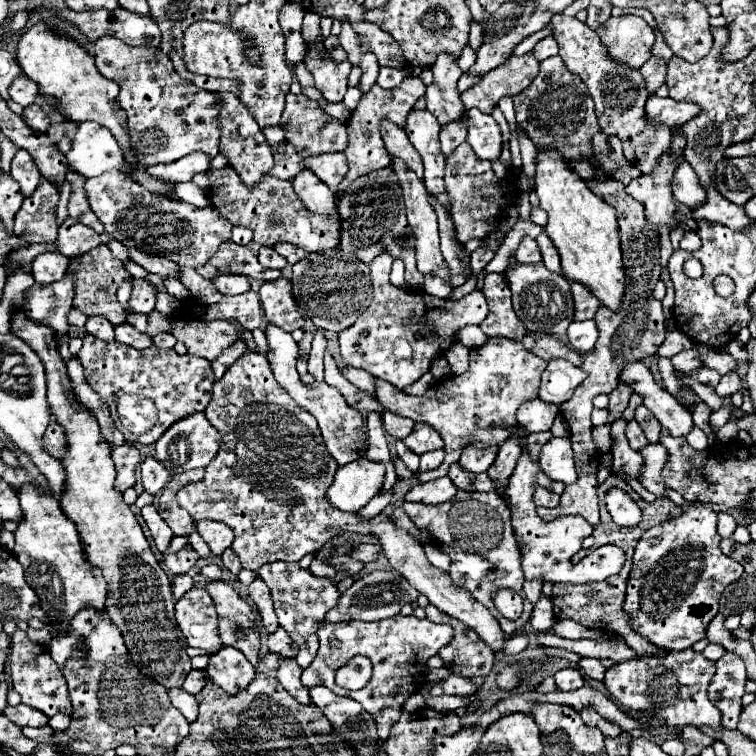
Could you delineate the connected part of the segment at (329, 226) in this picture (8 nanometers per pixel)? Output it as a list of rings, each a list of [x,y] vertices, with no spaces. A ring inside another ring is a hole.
[[[263,177],[259,181],[259,185],[241,187],[241,193],[237,195],[237,199],[215,199],[219,213],[229,219],[233,225],[249,225],[255,229],[255,241],[259,245],[267,245],[267,247],[275,247],[281,241],[293,243],[301,249],[305,249],[307,253],[315,253],[315,251],[323,251],[323,249],[331,249],[339,245],[339,213],[331,213],[331,217],[323,217],[323,215],[311,215],[311,211],[299,201],[299,197],[295,195],[291,181],[281,181],[281,179],[273,179],[273,177]],[[271,217],[283,219],[281,225],[273,225],[269,223]]]

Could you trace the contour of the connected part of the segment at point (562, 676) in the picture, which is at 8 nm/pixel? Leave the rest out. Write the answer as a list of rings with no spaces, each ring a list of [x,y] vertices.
[[[563,669],[555,675],[555,683],[559,691],[573,691],[583,687],[583,677],[577,669]]]

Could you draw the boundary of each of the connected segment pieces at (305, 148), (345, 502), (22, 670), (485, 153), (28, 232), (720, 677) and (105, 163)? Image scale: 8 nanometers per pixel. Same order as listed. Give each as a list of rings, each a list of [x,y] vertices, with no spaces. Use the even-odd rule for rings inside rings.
[[[287,95],[285,111],[281,115],[281,129],[285,131],[285,139],[297,147],[297,153],[301,157],[311,157],[319,153],[331,153],[331,151],[345,151],[347,147],[347,131],[345,131],[345,121],[329,117],[317,101],[311,101],[305,95]]]
[[[365,457],[337,469],[335,481],[327,491],[327,499],[341,511],[355,513],[383,489],[383,465]]]
[[[17,629],[13,633],[11,649],[9,649],[9,659],[11,659],[11,677],[13,677],[13,689],[21,695],[21,703],[29,705],[33,709],[39,709],[47,717],[53,717],[57,713],[71,715],[71,701],[67,695],[67,685],[61,669],[55,665],[51,655],[47,653],[45,645],[33,643],[25,631]]]
[[[471,109],[467,143],[473,147],[479,159],[495,161],[501,155],[501,129],[495,119],[479,109]]]
[[[41,181],[39,189],[23,201],[21,209],[15,215],[15,235],[27,243],[55,243],[57,201],[59,189],[49,181]]]
[[[727,651],[717,663],[717,673],[709,683],[709,699],[721,711],[721,721],[725,729],[737,729],[741,715],[741,697],[745,693],[747,673],[743,659]]]
[[[85,121],[77,127],[77,135],[73,141],[71,151],[65,155],[67,165],[71,171],[91,179],[111,169],[127,171],[129,167],[123,163],[123,153],[111,135],[103,125],[97,125],[93,121]]]

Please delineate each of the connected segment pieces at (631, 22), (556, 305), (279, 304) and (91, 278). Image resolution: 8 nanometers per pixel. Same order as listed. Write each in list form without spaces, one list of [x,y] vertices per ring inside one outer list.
[[[609,17],[597,29],[597,33],[601,35],[601,41],[609,47],[609,55],[615,61],[639,69],[651,57],[655,33],[641,17]]]
[[[543,261],[535,265],[515,263],[513,267],[505,269],[507,285],[513,293],[513,309],[523,321],[525,329],[531,333],[545,333],[545,335],[565,335],[569,323],[573,321],[573,297],[569,289],[569,281],[545,269]]]
[[[281,277],[277,281],[263,283],[259,297],[261,297],[261,305],[267,321],[279,325],[285,331],[295,331],[305,327],[305,319],[301,319],[295,299],[291,295],[289,279]]]
[[[99,245],[91,251],[87,251],[81,257],[71,259],[69,263],[69,275],[73,275],[73,285],[75,285],[75,299],[73,299],[73,307],[79,309],[85,315],[101,315],[107,321],[111,321],[113,325],[123,325],[125,323],[125,309],[119,305],[115,293],[121,281],[129,279],[129,273],[125,271],[123,263],[111,255],[111,251],[107,249],[107,245]]]

